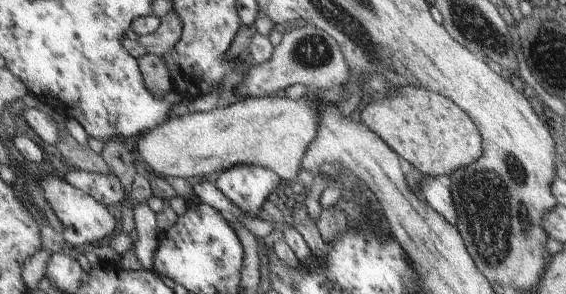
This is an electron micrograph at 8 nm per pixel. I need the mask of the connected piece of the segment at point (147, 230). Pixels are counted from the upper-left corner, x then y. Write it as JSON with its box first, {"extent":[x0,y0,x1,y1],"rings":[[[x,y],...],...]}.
{"extent":[133,202,160,270],"rings":[[[147,202],[138,204],[134,211],[135,240],[133,248],[136,258],[140,261],[142,269],[151,270],[153,268],[153,257],[159,244],[160,230],[156,223],[156,213],[154,213]]]}

